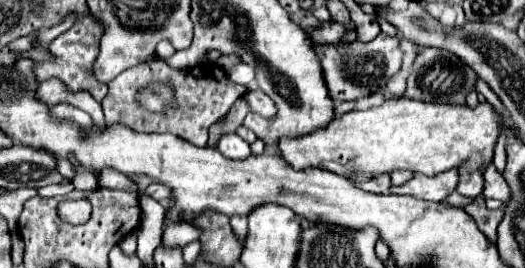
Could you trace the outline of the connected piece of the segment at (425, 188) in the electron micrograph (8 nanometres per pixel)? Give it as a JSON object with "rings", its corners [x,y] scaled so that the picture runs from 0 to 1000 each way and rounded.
{"rings":[[[870,631],[813,660],[813,653],[790,653],[783,675],[775,675],[764,698],[745,698],[745,720],[752,728],[783,728],[806,750],[840,750],[848,743],[867,698],[870,698],[874,653]]]}

